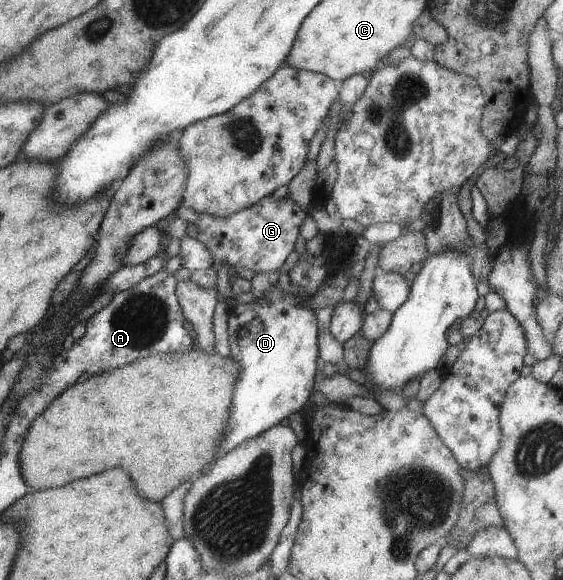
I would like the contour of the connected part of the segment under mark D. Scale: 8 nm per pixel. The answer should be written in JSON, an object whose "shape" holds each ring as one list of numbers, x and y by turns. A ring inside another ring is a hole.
{"shape":[[334,233,327,239,327,246,321,254,312,256,306,252,291,268,291,284,297,286,299,292,281,292,275,285,262,294,259,302,236,304,229,308,230,358,239,364,241,372,233,386,225,432,223,436,219,434,221,440,213,460,201,470,200,475,213,470,215,462,245,440,263,434,293,412,302,411,309,400,317,376,319,324,315,318,316,310,307,308,303,302,314,297,328,275,335,276,346,267,346,257,351,254,353,246,352,239,340,238]]}

